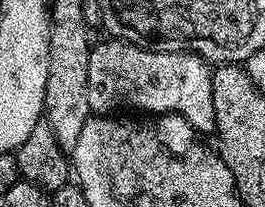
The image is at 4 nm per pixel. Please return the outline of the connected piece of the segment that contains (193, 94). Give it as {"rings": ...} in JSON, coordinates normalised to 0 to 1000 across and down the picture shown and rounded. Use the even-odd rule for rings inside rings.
{"rings":[[[396,179],[385,208],[355,203],[336,232],[328,295],[328,488],[340,541],[411,556],[438,517],[475,498],[506,517],[506,541],[558,546],[566,560],[687,556],[747,643],[800,638],[811,618],[811,488],[796,488],[796,391],[804,324],[755,266],[725,246],[570,246],[555,227],[517,227],[468,188]]]}

